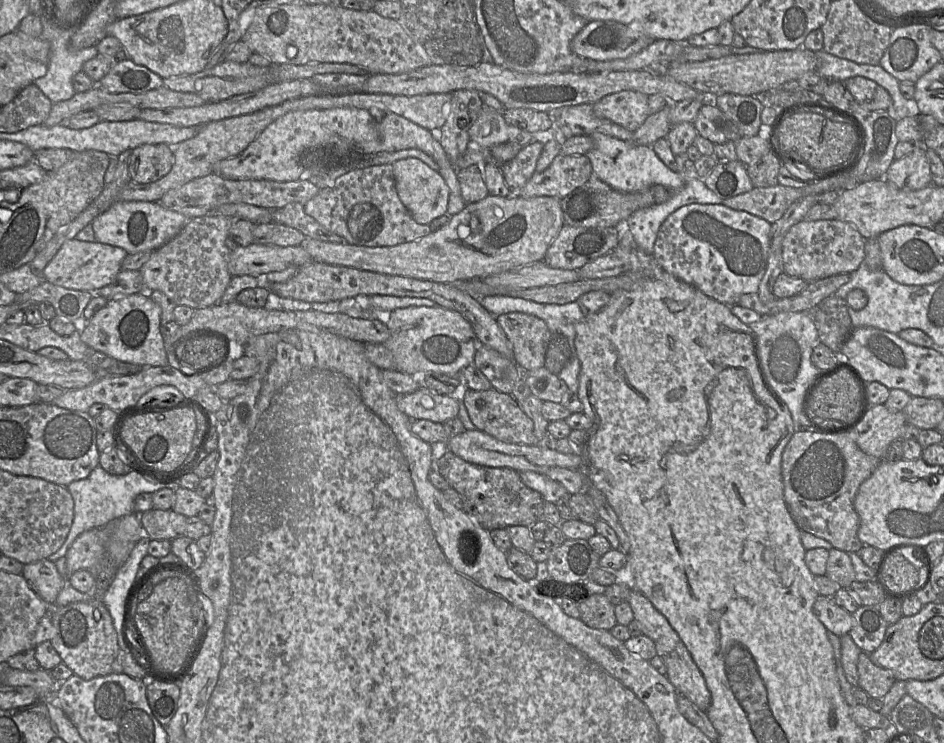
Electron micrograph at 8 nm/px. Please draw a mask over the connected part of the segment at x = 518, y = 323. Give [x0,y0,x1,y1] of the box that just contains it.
[496,312,551,372]

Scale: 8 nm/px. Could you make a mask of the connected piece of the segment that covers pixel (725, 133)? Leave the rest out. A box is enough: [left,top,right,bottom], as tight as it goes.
[693,101,742,144]

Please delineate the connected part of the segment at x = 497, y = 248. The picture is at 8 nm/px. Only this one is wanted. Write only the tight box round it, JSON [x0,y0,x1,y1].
[301,194,563,284]

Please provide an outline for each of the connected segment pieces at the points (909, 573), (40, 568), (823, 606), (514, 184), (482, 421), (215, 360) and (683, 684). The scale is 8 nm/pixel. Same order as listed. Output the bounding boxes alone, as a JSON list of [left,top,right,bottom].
[[877,552,918,595],[22,559,68,606],[813,595,854,637],[498,141,543,194],[463,389,537,445],[176,335,228,370],[627,586,711,712]]

